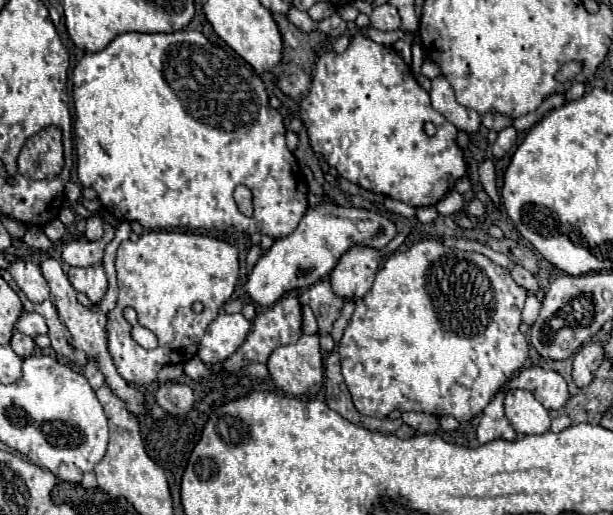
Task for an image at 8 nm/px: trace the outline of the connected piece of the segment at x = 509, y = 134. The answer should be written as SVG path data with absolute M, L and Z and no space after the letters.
M513 125L505 127L503 131L499 131L497 141L493 143L493 155L495 157L503 157L511 149L511 145L515 143L515 137L517 137L517 129Z

